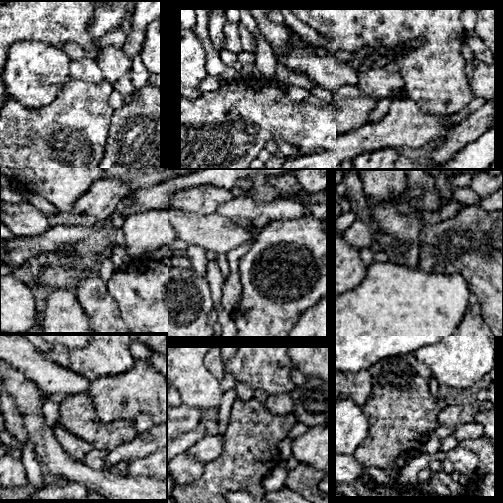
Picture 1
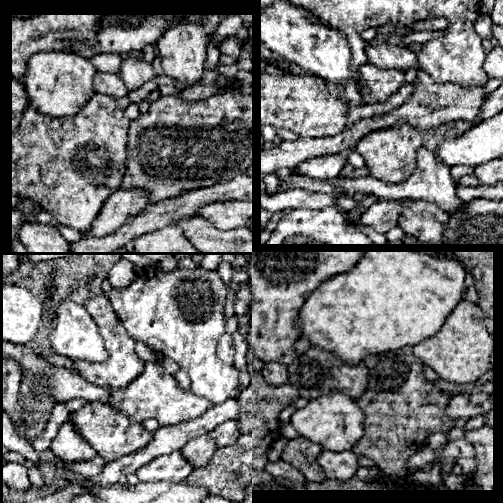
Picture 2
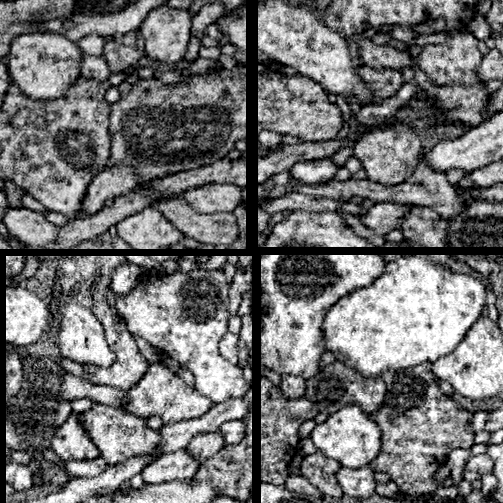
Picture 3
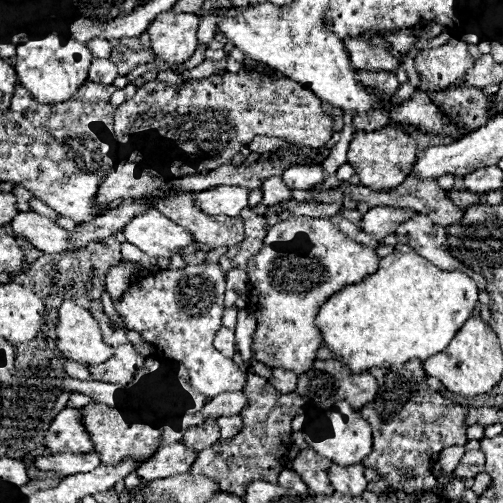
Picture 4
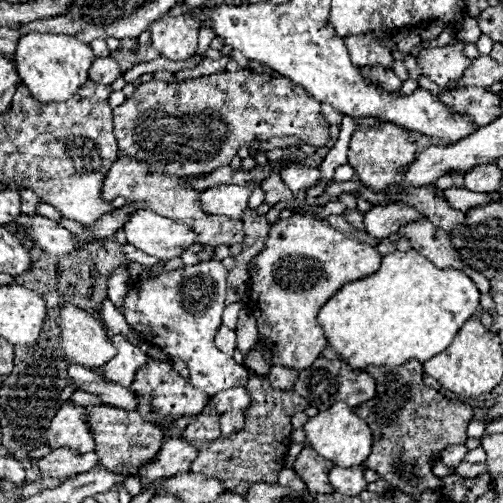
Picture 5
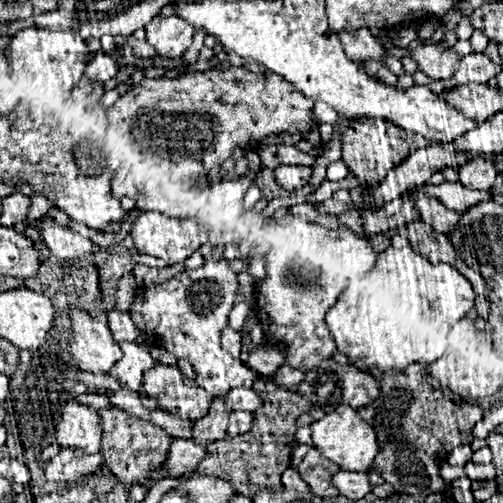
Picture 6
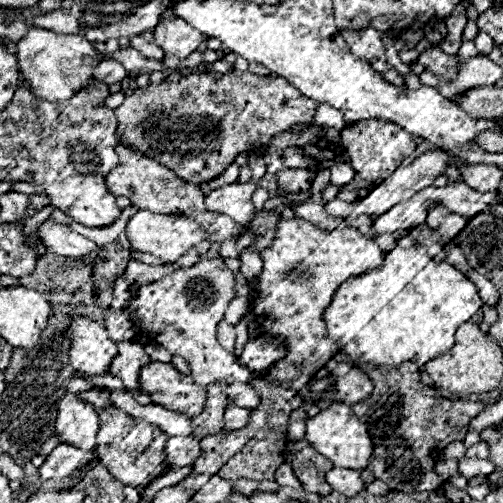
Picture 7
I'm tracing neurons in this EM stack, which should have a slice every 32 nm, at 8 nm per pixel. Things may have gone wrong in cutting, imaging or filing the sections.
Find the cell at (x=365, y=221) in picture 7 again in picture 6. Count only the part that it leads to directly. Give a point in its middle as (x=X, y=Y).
(x=353, y=220)

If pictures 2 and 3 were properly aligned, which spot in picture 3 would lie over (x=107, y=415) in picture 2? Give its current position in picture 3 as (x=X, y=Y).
(x=110, y=416)

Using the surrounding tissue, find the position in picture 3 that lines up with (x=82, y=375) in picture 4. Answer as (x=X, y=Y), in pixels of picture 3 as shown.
(x=88, y=379)

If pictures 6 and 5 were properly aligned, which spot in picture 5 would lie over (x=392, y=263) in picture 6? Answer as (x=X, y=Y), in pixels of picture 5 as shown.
(x=398, y=265)

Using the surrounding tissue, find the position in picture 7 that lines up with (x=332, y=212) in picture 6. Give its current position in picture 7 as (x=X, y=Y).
(x=338, y=214)

